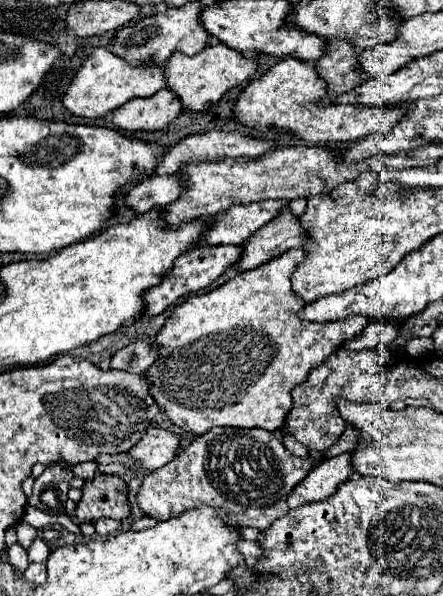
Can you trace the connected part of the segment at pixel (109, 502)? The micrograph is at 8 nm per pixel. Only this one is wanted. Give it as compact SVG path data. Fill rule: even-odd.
M100 473L94 479L86 481L72 521L76 525L82 525L102 517L110 517L116 521L124 521L130 517L128 485L118 475Z

